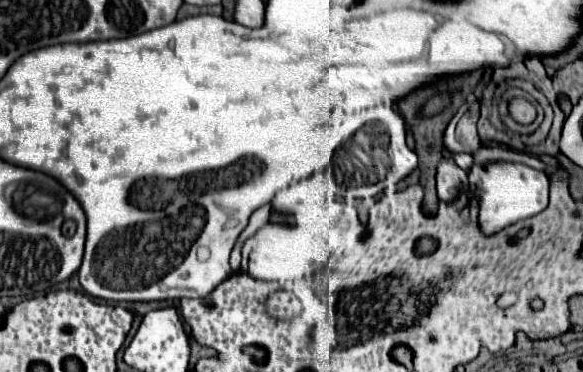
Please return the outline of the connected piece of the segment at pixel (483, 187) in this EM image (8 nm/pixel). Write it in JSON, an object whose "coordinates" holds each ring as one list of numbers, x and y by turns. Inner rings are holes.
{"coordinates":[[489,163,473,165,469,171,469,183,475,185,479,197,479,225,483,235,495,235,497,231,513,225,515,221,541,213,549,203,549,179,545,173,535,171,521,163]]}

